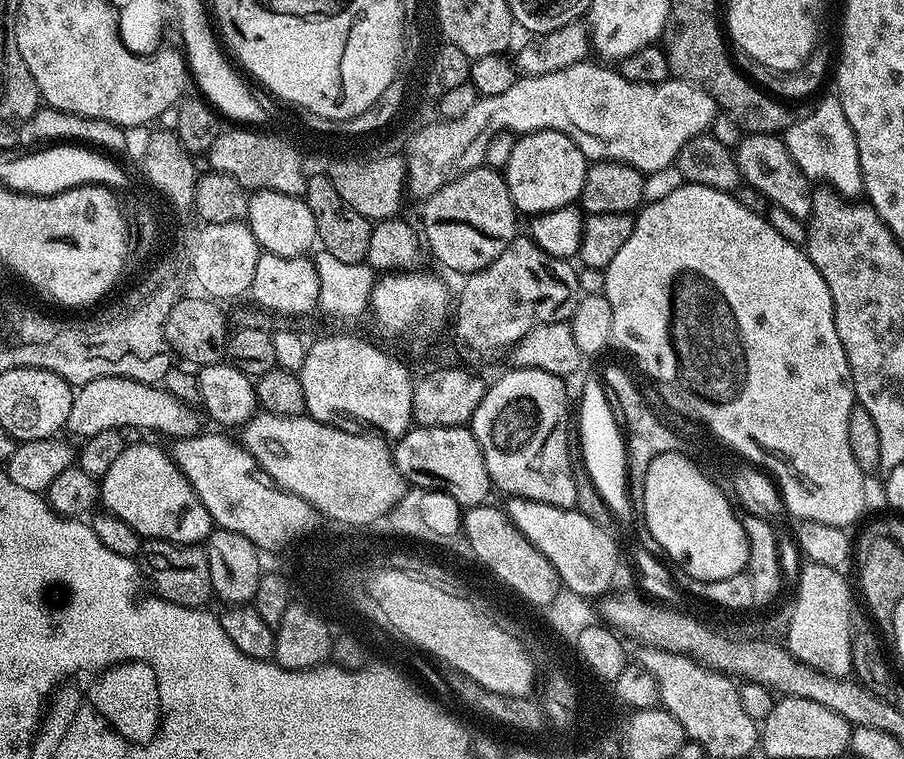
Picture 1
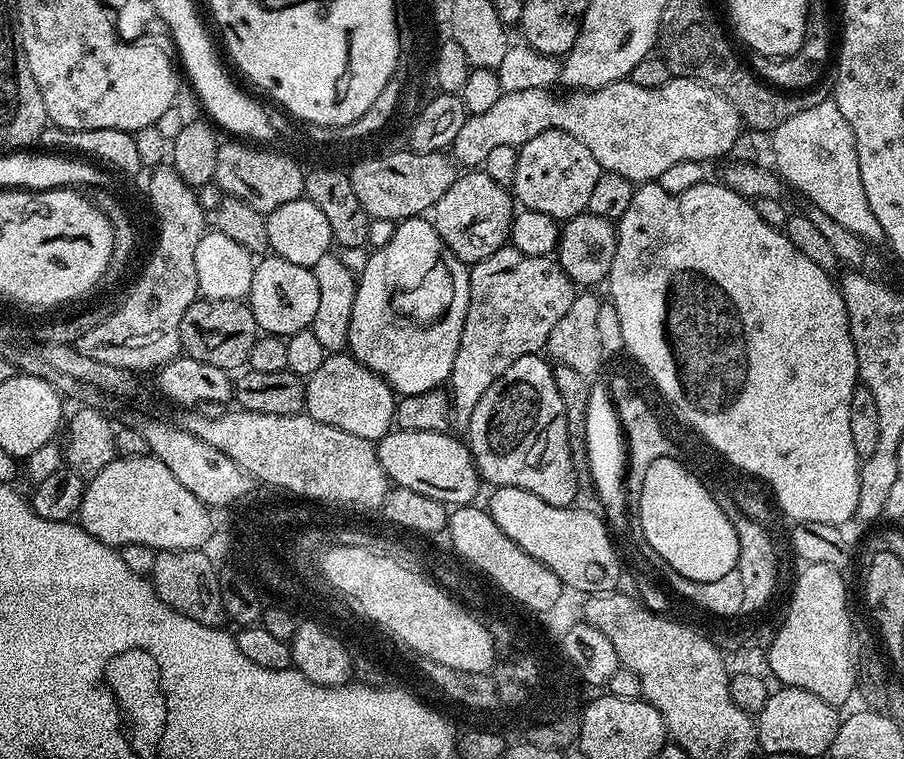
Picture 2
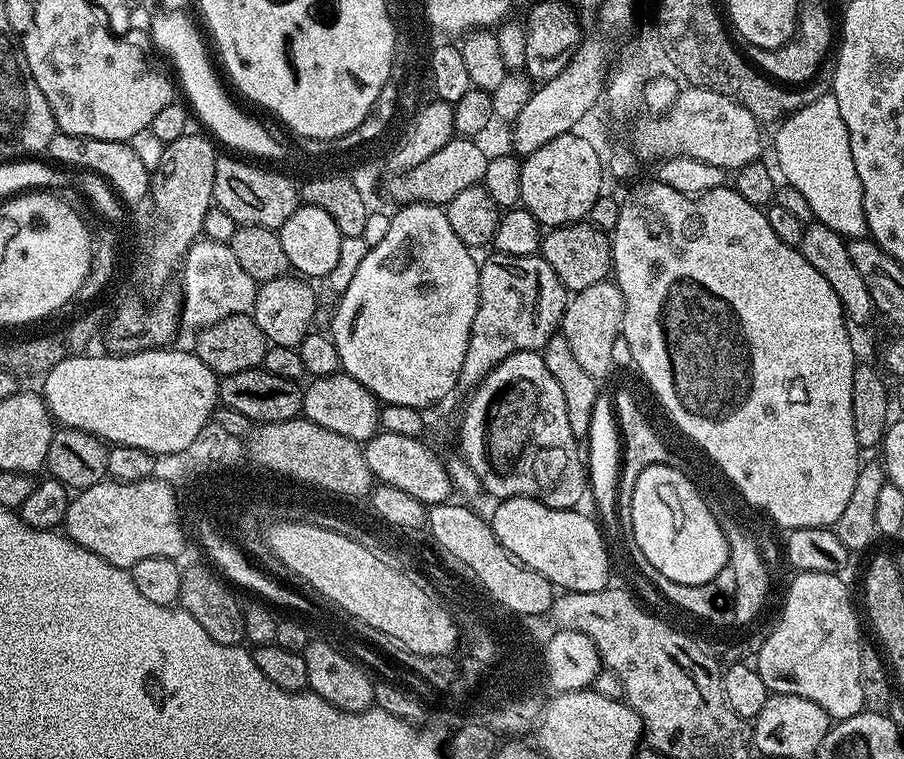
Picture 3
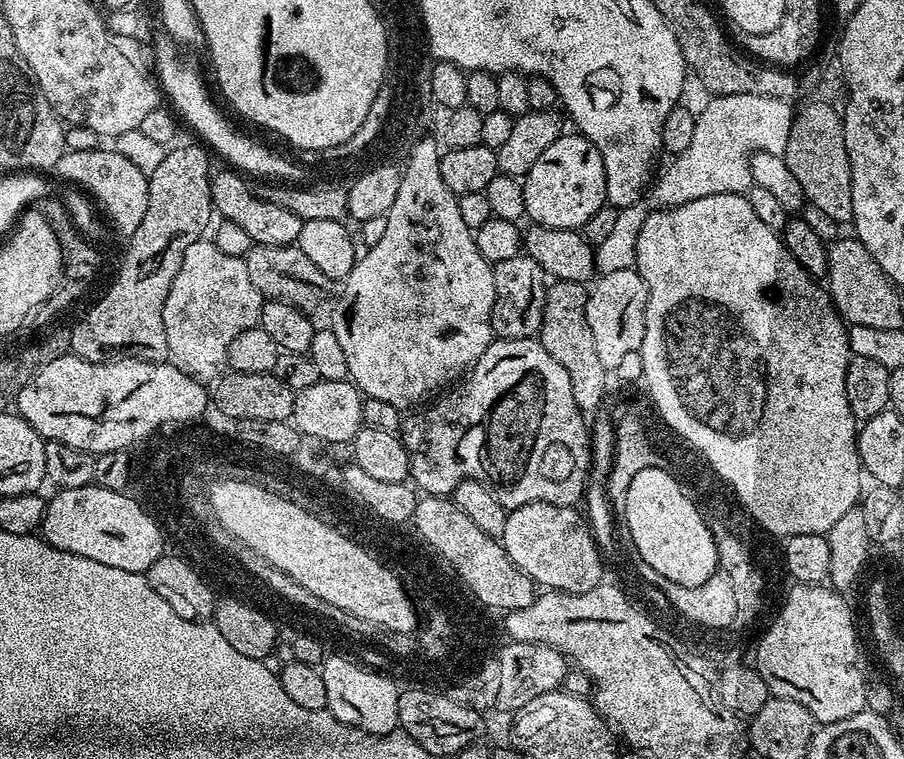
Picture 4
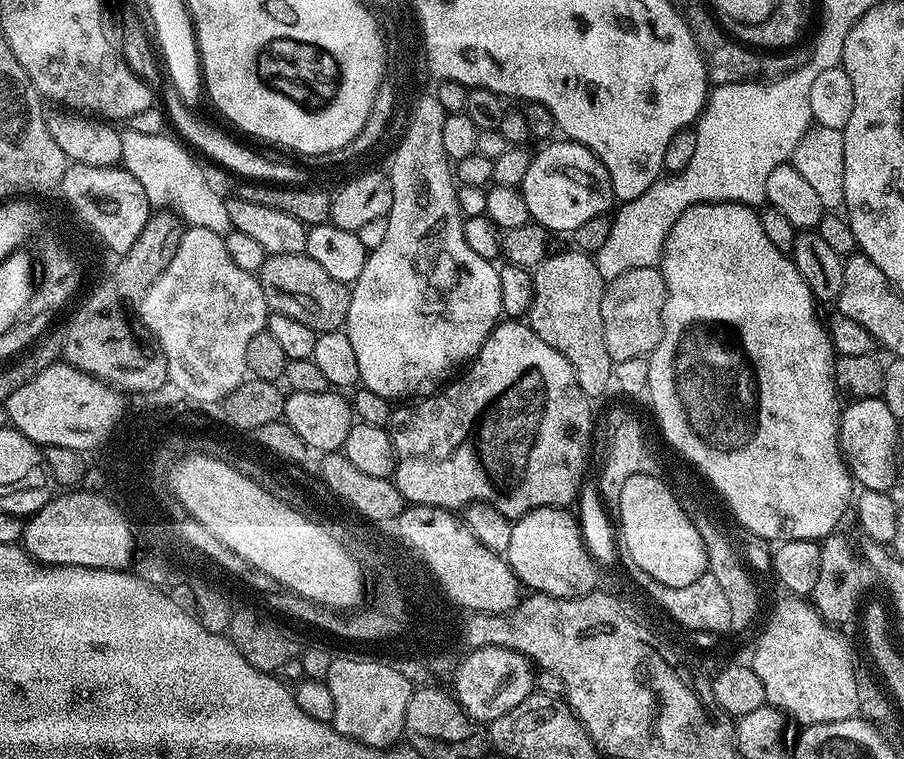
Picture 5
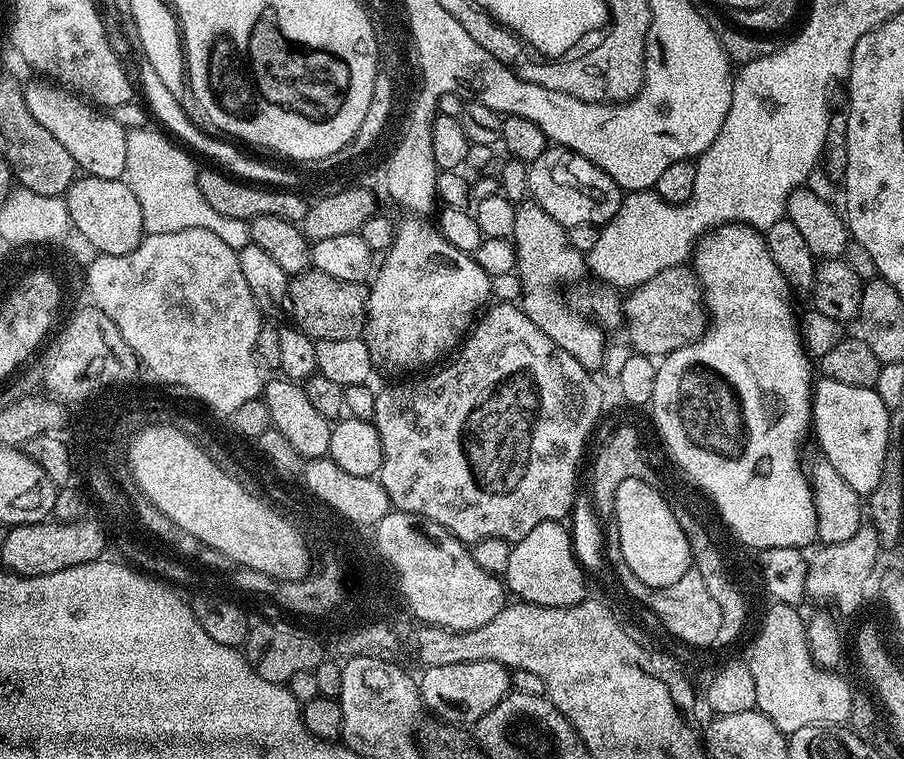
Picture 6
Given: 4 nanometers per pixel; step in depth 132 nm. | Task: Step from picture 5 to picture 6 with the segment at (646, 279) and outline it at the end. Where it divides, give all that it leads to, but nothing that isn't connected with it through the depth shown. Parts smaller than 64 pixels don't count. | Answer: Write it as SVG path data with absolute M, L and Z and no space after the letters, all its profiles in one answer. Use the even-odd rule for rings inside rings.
M687 263L670 266L627 293L623 327L628 328L631 351L641 356L663 358L692 343L708 327L708 309L700 279Z

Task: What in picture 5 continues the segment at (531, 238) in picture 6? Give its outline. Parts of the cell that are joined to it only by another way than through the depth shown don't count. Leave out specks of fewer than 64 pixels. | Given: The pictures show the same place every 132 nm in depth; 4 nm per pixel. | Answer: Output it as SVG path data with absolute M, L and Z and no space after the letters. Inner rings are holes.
M566 248L545 255L532 273L532 298L526 322L542 342L554 346L571 362L576 381L589 399L598 399L611 387L614 361L606 349L605 330L602 327L602 298L607 283L598 270L595 257Z

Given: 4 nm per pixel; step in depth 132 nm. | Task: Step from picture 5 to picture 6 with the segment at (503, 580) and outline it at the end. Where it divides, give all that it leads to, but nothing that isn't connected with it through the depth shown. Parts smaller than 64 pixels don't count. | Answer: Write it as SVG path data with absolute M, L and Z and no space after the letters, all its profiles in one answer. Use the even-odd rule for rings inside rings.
M389 510L378 525L375 541L378 546L382 546L382 552L391 557L396 568L399 568L403 577L404 592L407 592L408 600L411 600L413 608L420 616L451 624L454 632L469 632L478 630L478 626L486 626L486 622L490 622L494 614L503 610L506 603L506 585L503 579L478 566L472 557L472 548L462 543L453 532L446 530L446 526L409 512Z

